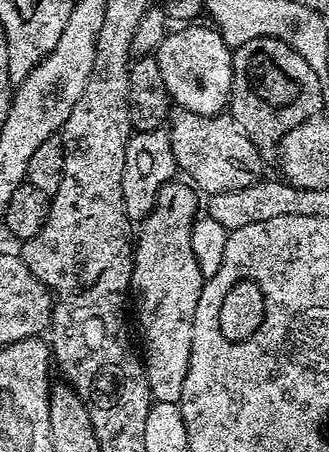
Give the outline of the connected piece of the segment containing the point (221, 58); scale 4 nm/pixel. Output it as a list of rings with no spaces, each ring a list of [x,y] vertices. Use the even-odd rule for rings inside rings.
[[[191,22],[186,26],[179,26],[176,30],[168,31],[164,36],[161,46],[156,48],[153,55],[157,66],[161,66],[161,75],[165,78],[165,90],[169,90],[172,101],[182,111],[193,114],[205,114],[206,116],[218,116],[228,107],[231,98],[231,79],[233,78],[233,66],[231,65],[232,49],[223,41],[222,34],[215,26]]]

